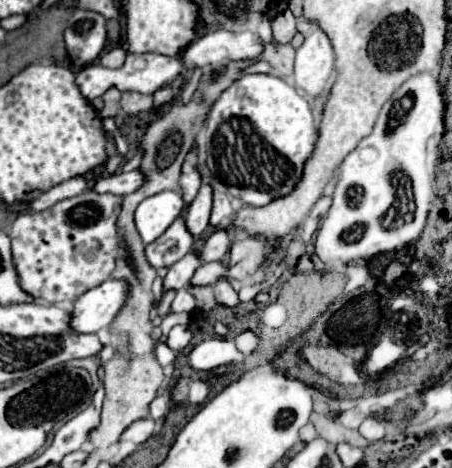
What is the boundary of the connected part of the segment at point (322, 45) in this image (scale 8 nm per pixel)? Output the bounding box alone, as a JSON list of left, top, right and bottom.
[296,27,336,97]

